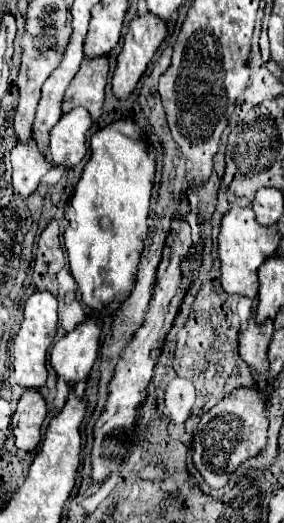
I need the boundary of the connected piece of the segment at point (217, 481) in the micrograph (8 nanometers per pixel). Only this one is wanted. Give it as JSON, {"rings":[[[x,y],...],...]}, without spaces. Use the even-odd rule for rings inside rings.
{"rings":[[[240,388],[234,390],[232,396],[218,402],[212,410],[208,410],[200,418],[192,440],[192,460],[196,470],[210,488],[224,488],[228,484],[228,476],[240,464],[266,450],[268,442],[266,412],[268,404],[264,402],[264,398],[256,388]]]}

